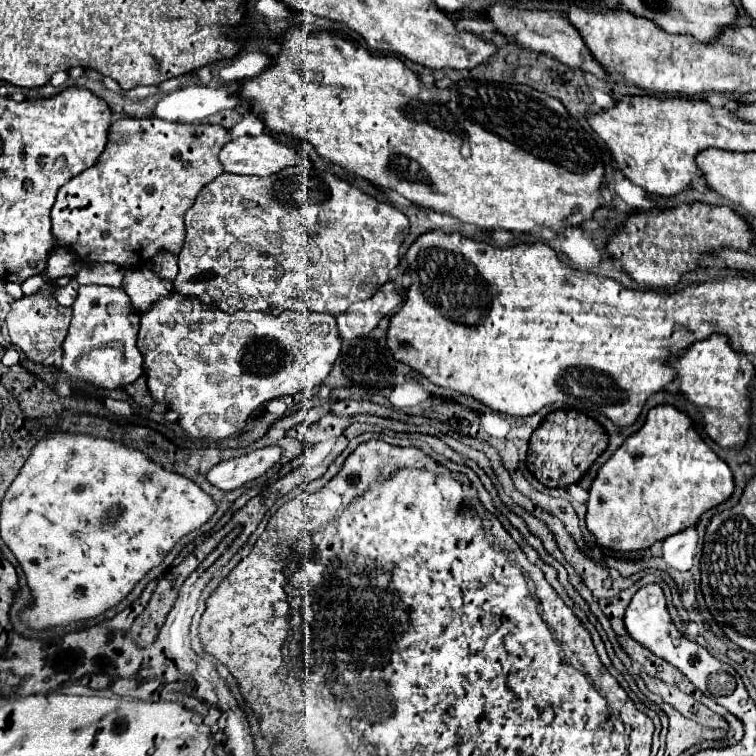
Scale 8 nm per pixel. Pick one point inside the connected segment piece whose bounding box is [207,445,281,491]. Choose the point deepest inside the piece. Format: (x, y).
(228, 475)

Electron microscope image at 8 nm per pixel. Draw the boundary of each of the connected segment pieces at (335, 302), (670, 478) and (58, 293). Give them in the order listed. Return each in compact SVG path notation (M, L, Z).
M303 165L287 167L275 177L247 177L247 175L233 175L233 173L223 173L215 181L211 181L205 189L201 189L195 205L187 211L185 215L185 225L187 225L187 237L183 251L177 257L179 263L179 273L175 277L175 291L185 297L197 297L205 305L215 305L219 303L219 309L233 315L237 311L271 311L271 315L281 315L283 311L301 311L301 313L329 313L329 315L339 315L343 313L351 303L355 301L365 301L371 297L375 291L379 291L387 281L389 281L389 271L399 265L399 249L403 245L405 235L409 233L409 219L395 207L381 203L361 189L353 187L351 183L325 173L317 169L307 169Z
M657 405L647 413L645 425L599 469L589 489L585 523L607 549L649 549L655 541L695 525L705 511L727 501L733 489L731 469L701 439L691 417L673 405Z
M71 279L65 287L57 287L57 289L53 291L53 297L55 297L61 305L71 307L73 301L75 301L75 297L77 297L77 289L79 289L79 283L77 283L75 279Z

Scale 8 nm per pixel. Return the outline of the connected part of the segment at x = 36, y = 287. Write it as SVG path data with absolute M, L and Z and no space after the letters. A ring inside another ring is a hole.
M36 275L30 277L27 281L23 281L23 283L21 283L23 293L25 293L25 295L32 295L38 292L44 286L44 279L44 277Z

